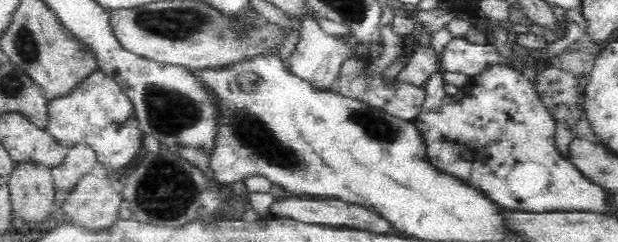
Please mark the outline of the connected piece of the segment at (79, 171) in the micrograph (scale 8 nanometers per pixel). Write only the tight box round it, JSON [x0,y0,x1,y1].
[52,145,100,195]

